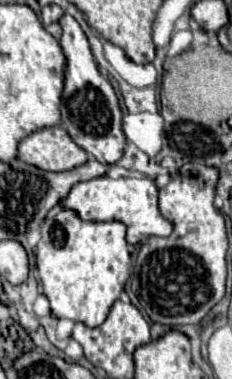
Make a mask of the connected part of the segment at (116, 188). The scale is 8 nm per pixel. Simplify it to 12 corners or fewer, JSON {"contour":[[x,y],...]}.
{"contour":[[148,176],[80,182],[64,200],[82,220],[120,220],[128,244],[170,236]]}

